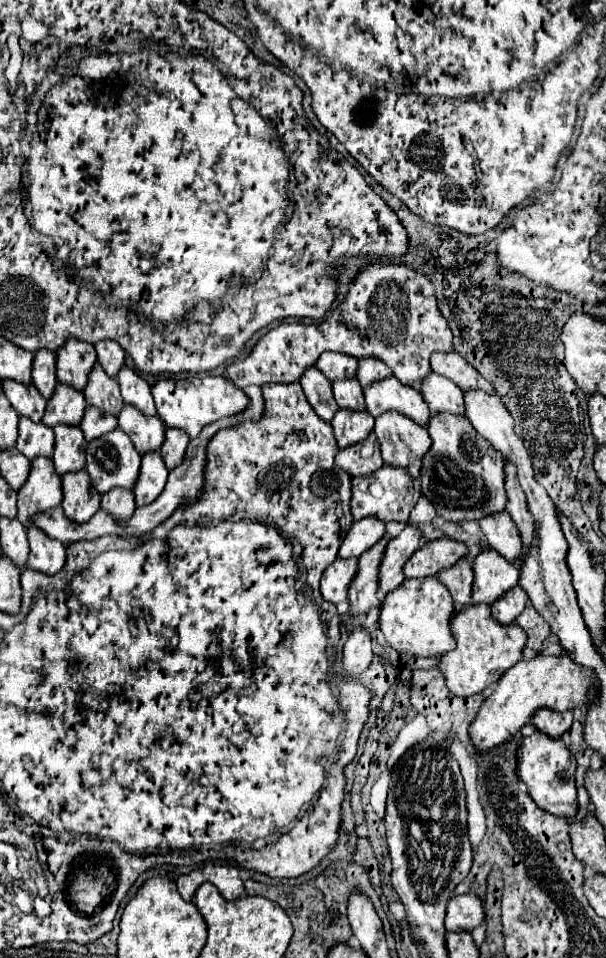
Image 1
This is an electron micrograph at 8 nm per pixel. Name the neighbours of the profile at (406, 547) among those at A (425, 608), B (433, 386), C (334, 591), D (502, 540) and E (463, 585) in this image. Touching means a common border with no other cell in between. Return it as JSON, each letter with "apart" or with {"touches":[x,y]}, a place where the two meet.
{"A":{"touches":[396,587]},"B":"apart","C":"apart","D":"apart","E":"apart"}

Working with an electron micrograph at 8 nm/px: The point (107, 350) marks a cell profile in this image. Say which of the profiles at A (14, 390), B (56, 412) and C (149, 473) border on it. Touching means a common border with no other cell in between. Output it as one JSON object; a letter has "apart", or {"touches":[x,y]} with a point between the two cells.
{"A":"apart","B":"apart","C":"apart"}

